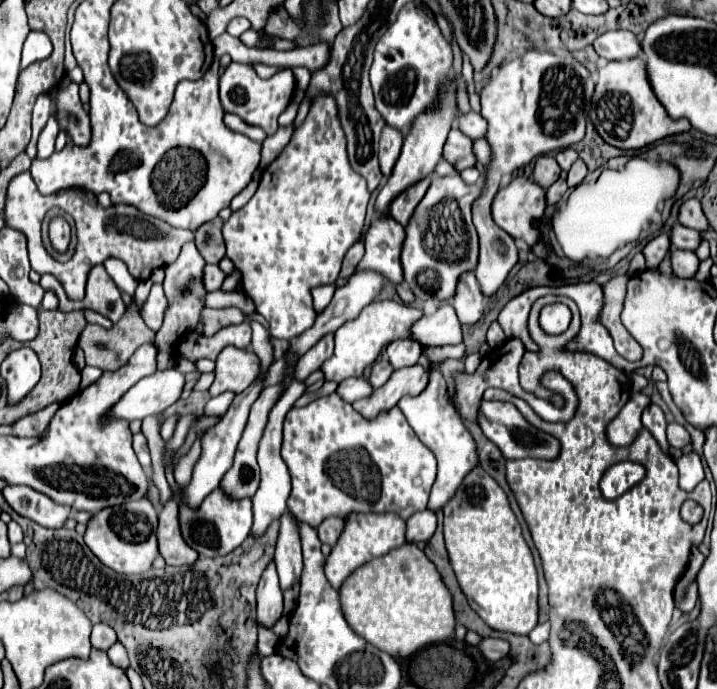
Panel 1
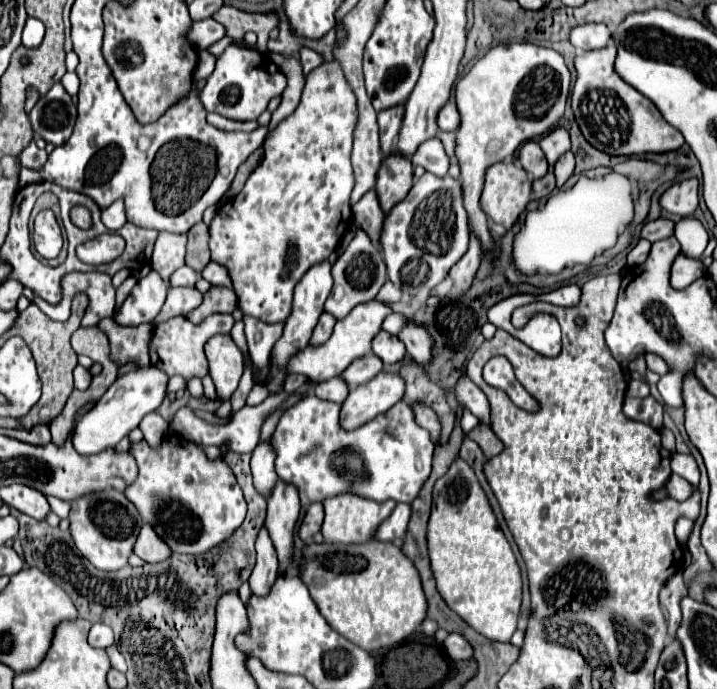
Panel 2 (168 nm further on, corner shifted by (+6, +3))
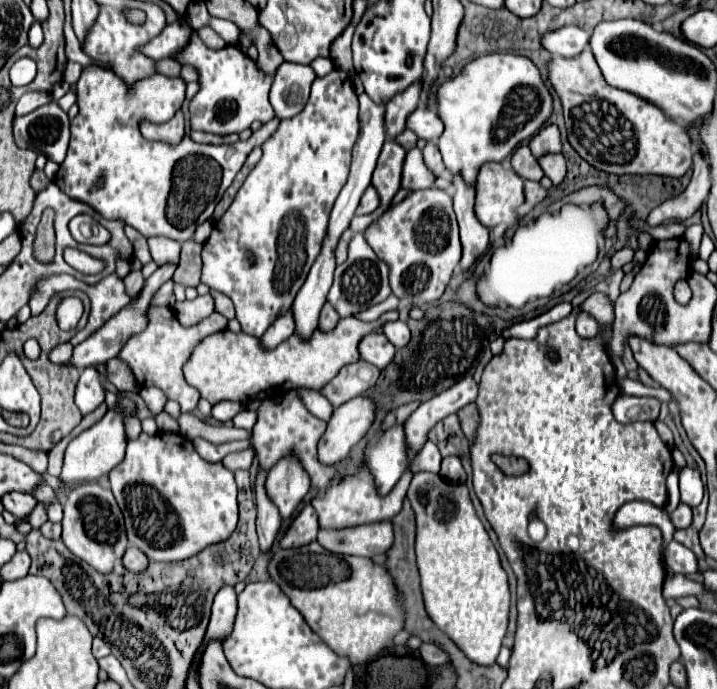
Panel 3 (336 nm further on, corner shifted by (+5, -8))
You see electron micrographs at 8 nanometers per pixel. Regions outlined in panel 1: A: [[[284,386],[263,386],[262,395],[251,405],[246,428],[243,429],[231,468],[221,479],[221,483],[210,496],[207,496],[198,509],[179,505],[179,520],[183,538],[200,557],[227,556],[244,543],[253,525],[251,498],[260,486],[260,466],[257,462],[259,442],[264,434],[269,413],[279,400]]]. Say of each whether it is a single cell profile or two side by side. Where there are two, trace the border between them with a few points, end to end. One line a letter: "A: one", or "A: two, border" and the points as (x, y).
A: two, border (218, 487), (230, 498), (250, 498)

